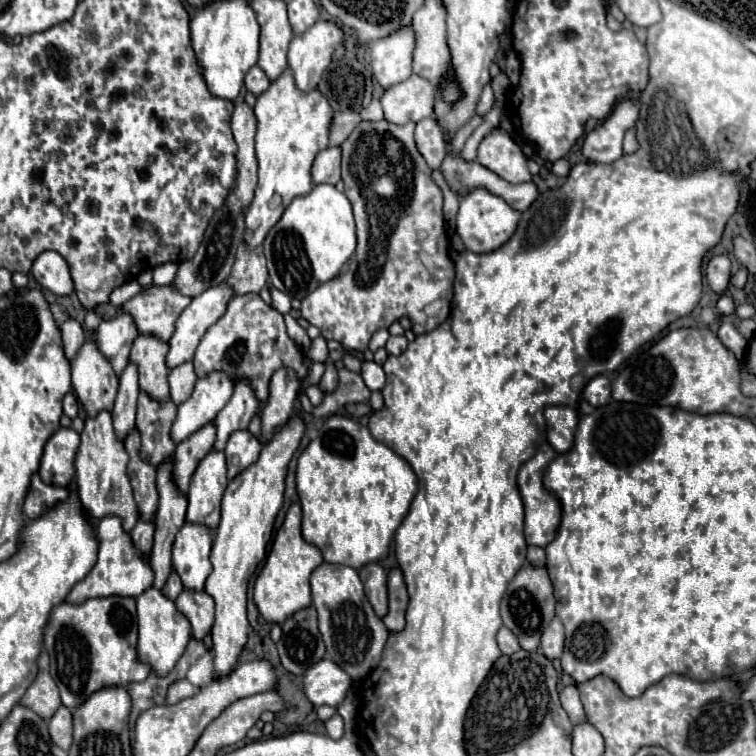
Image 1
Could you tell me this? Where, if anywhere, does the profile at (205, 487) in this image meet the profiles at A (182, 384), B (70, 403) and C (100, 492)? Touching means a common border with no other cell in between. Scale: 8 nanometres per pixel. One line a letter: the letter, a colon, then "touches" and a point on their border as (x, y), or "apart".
A: apart
B: apart
C: apart

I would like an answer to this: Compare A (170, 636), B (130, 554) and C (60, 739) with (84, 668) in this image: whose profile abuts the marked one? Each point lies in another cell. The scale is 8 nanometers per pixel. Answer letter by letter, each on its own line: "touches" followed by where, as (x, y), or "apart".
A: touches (137, 637)
B: touches (99, 596)
C: touches (67, 707)

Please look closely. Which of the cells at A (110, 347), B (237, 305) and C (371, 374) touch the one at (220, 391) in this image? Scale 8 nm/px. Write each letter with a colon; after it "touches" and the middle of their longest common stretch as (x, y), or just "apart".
A: apart
B: touches (218, 370)
C: apart

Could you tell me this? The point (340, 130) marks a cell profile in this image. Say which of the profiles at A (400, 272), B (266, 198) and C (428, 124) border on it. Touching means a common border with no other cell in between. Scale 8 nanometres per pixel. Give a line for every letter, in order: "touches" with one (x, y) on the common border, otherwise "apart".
A: touches (351, 132)
B: touches (330, 128)
C: apart

